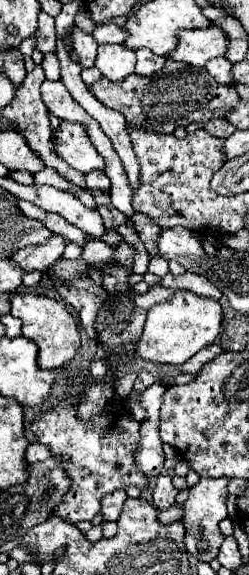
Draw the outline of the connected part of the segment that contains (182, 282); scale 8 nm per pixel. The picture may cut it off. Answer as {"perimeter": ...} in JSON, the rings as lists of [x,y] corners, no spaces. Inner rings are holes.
{"perimeter":[[[167,273],[159,279],[159,285],[161,287],[173,287],[173,289],[187,289],[195,295],[213,297],[213,299],[221,297],[221,291],[207,277],[201,277],[201,275],[195,275],[195,273],[183,273],[183,275]]]}

